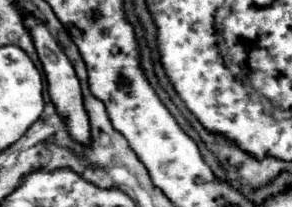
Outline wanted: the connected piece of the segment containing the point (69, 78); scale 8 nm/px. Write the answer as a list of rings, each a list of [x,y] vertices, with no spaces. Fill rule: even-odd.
[[[25,17],[25,27],[31,31],[31,37],[33,37],[33,43],[35,43],[35,49],[39,53],[39,61],[43,65],[43,71],[45,71],[45,77],[47,77],[47,83],[49,83],[49,95],[51,95],[51,101],[59,113],[59,117],[65,121],[67,129],[69,129],[69,137],[79,143],[81,147],[89,147],[91,145],[91,127],[89,127],[89,117],[87,117],[87,111],[85,111],[85,105],[83,105],[83,95],[81,95],[81,85],[79,85],[79,79],[73,71],[73,65],[71,61],[67,59],[67,55],[63,53],[63,49],[59,47],[59,43],[53,39],[53,35],[47,31],[47,27],[33,19],[33,17]]]

